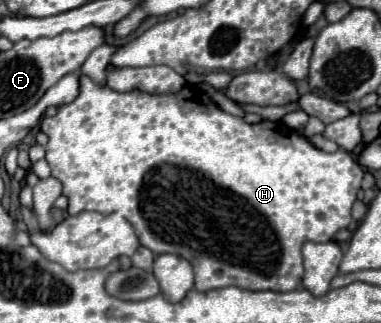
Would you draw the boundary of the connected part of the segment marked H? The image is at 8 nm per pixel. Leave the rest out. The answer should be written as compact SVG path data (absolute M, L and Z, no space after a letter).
M81 75L81 95L65 105L59 107L55 117L45 117L41 121L41 131L49 135L49 143L45 147L47 163L51 167L51 175L57 177L63 183L63 195L69 199L69 215L79 215L81 211L99 211L99 213L113 213L121 211L127 215L127 221L137 231L137 237L143 247L151 249L155 255L173 253L183 259L189 259L193 265L193 289L197 291L211 291L221 287L241 287L249 291L277 291L277 293L289 293L289 291L303 291L303 258L301 247L307 241L331 241L333 235L339 229L345 229L351 223L351 207L357 199L357 191L361 187L361 167L353 159L349 151L335 151L325 153L303 135L297 135L293 129L285 127L281 129L281 123L273 121L261 121L255 125L245 123L239 117L233 117L219 109L211 97L199 89L197 85L185 85L183 91L175 95L147 95L141 91L131 93L117 93L109 87L101 87L93 83L87 75Z

